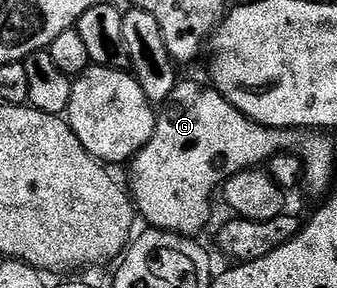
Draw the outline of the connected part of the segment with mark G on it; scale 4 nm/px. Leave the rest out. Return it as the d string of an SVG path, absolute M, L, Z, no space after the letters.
M192 80L186 81L185 84L184 81L177 83L168 103L159 109L156 118L156 129L153 132L153 137L150 138L150 142L146 143L146 146L141 149L136 156L132 157L130 167L128 168L132 169L128 172L128 180L126 179L127 191L131 195L139 219L141 221L145 220L145 222L148 223L145 225L151 226L153 229L162 232L174 232L177 236L187 236L189 238L195 237L197 235L195 232L200 232L207 226L208 219L212 216L212 195L214 195L215 192L217 195L218 189L226 183L231 176L238 174L239 172L247 172L255 169L257 166L263 165L265 162L271 160L276 153L287 152L297 147L295 145L297 136L295 131L286 128L267 128L261 124L255 124L249 116L239 112L238 109L236 109L236 107L233 106L220 92L217 92L215 88L209 86L207 83L204 84L195 84Z

